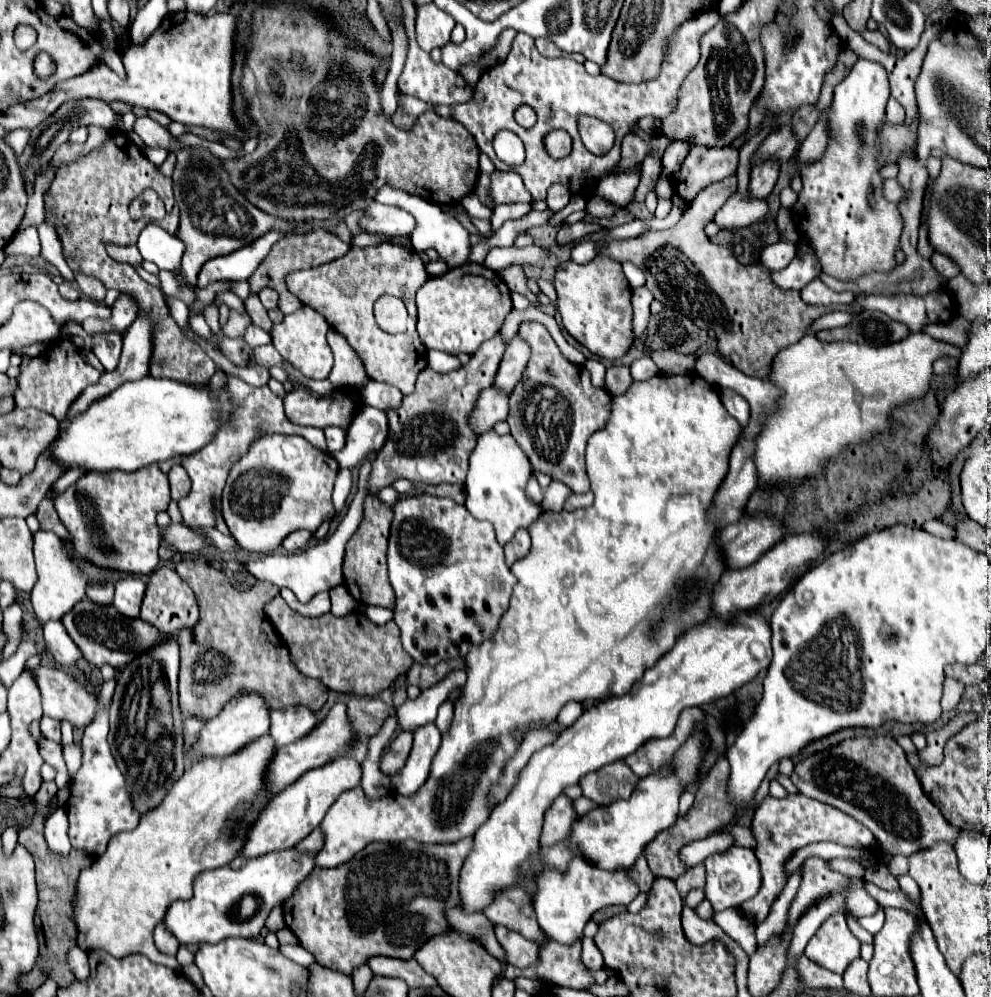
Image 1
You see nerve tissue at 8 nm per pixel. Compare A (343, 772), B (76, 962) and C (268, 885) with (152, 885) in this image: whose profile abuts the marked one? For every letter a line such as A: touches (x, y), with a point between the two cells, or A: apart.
A: touches (255, 823)
B: touches (81, 949)
C: touches (193, 888)

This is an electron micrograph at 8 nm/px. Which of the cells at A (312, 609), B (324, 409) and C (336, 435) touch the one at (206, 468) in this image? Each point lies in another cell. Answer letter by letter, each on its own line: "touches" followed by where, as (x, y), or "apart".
A: apart
B: touches (295, 423)
C: touches (324, 439)

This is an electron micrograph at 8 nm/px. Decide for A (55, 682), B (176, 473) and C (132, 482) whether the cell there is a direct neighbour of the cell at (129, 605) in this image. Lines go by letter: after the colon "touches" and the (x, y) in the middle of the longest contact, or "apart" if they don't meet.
A: apart
B: apart
C: touches (135, 575)

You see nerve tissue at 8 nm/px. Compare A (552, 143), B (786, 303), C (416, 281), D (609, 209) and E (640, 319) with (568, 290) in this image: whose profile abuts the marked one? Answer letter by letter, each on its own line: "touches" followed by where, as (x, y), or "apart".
A: apart
B: touches (611, 257)
C: apart
D: apart
E: touches (632, 316)

